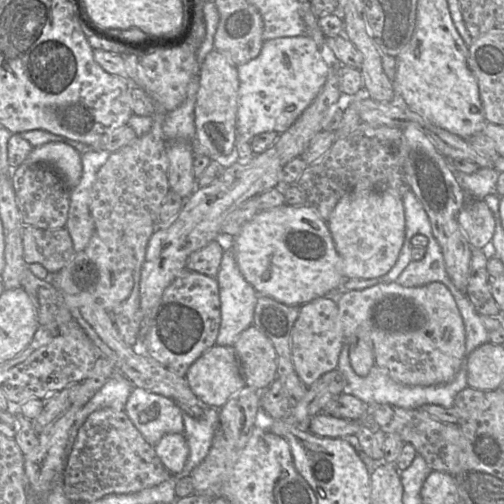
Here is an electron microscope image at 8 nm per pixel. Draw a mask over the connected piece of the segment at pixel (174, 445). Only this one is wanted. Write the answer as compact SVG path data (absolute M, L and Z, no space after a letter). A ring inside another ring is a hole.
M167 433L153 447L164 467L172 475L183 470L188 459L188 444L184 433Z

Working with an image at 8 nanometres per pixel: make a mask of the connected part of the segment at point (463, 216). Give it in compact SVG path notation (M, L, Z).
M468 198L458 214L457 221L472 248L482 249L491 242L495 220L483 199Z

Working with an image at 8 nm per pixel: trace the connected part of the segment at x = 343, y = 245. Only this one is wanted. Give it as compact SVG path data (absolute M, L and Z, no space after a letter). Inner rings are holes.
M374 189L355 190L341 198L327 221L345 279L372 279L387 274L397 262L405 239L402 197Z

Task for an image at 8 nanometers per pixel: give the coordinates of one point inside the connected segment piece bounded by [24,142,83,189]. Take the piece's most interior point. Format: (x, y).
(63, 158)

